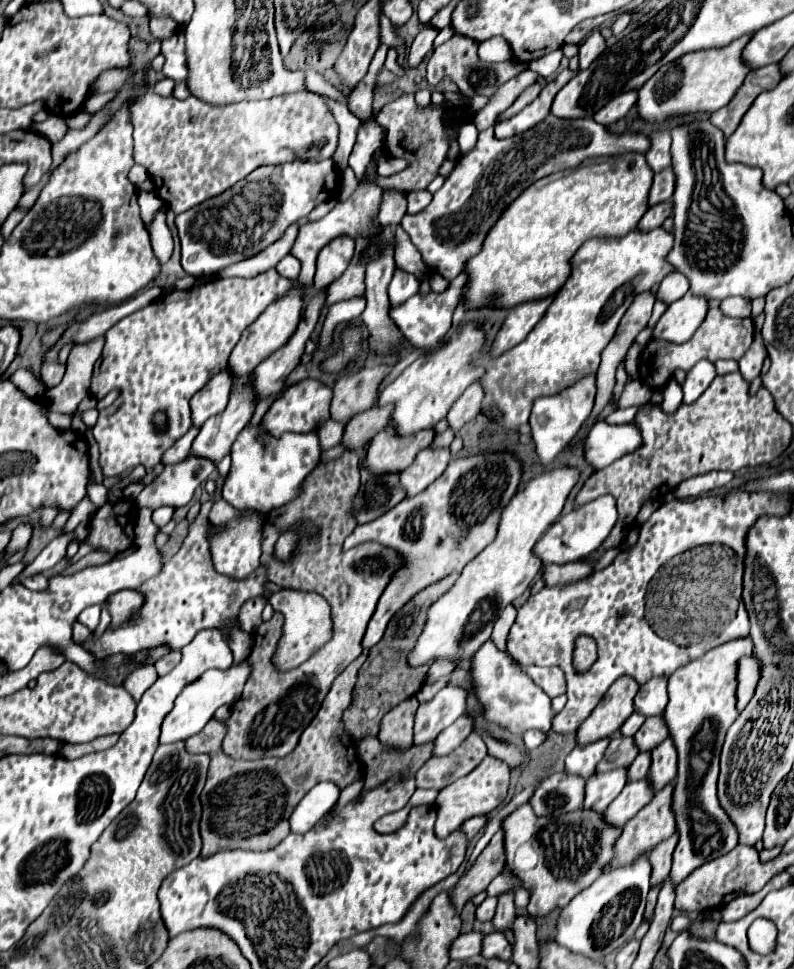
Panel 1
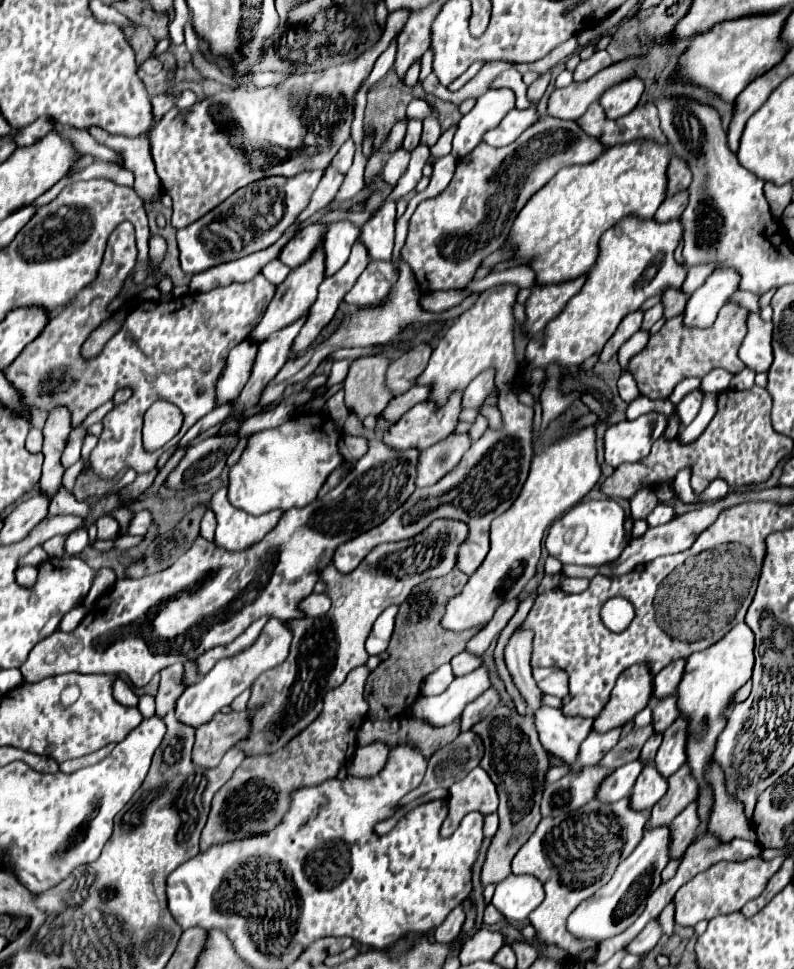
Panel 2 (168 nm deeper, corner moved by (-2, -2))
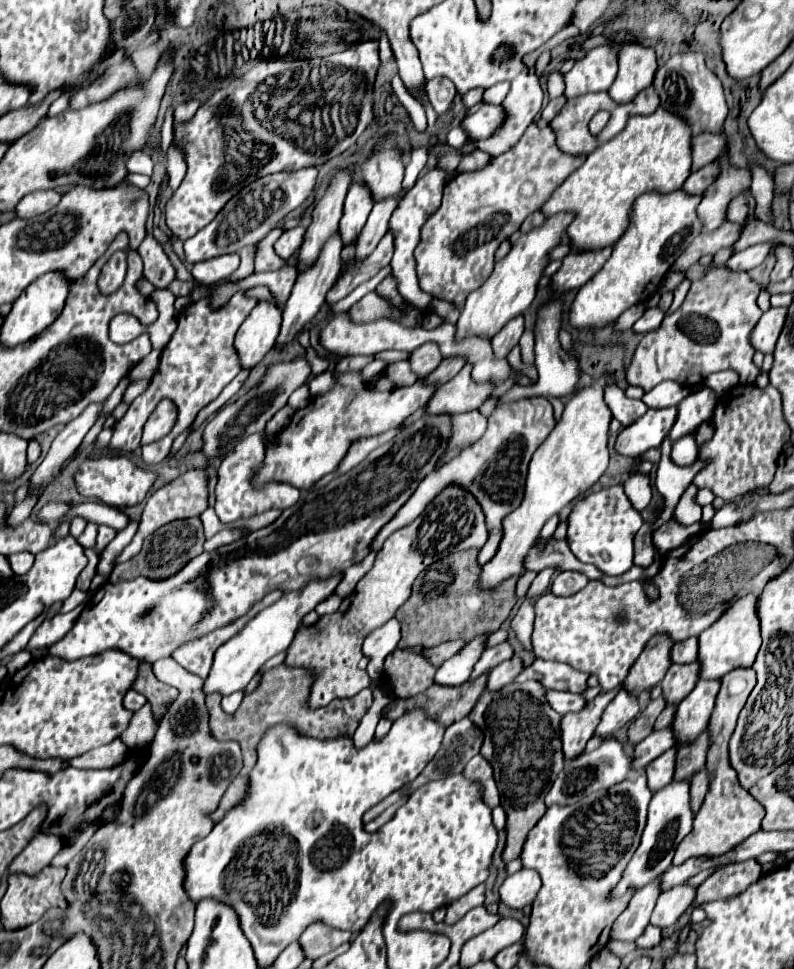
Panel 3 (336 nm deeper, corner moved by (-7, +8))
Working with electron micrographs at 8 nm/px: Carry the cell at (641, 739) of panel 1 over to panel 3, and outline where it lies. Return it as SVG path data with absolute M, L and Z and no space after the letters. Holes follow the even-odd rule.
M699 662L673 664L661 682L667 704L679 704L685 696L689 696L697 682L699 682Z

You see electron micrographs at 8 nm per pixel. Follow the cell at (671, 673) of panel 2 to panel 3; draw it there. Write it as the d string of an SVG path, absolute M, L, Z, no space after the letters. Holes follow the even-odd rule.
M691 636L689 640L679 640L675 642L671 650L671 660L677 664L689 664L697 660L697 638Z

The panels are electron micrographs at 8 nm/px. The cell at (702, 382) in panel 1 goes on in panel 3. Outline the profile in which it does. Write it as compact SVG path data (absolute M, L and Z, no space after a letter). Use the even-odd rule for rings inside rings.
M705 388L705 390L697 390L693 394L689 394L677 408L679 408L679 414L677 414L677 422L675 426L671 428L669 432L669 440L675 442L679 440L681 436L687 436L687 434L693 434L697 432L697 428L711 420L713 416L713 408L715 408L715 396L713 396L713 390Z

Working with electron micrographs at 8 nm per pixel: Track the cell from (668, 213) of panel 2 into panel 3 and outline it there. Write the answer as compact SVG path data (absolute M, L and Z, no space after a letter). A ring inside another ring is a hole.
M715 160L703 168L699 168L697 172L693 172L685 184L683 184L683 190L689 192L689 194L703 194L713 182L715 182L715 176L719 176L721 172L721 162Z

